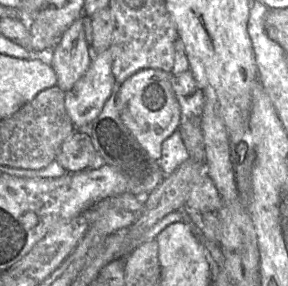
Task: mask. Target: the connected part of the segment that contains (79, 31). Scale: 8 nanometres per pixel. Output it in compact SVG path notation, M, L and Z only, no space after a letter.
M81 16L63 33L50 52L50 66L57 75L56 85L66 93L87 72L92 61L93 53L85 40Z

